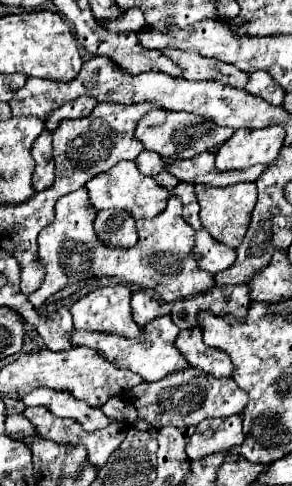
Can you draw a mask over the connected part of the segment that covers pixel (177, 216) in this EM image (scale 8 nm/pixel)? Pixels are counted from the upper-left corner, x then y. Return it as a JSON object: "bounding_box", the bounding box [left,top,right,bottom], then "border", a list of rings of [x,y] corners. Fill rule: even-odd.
{"bounding_box":[29,188,215,308],"border":[[[79,188],[57,200],[55,220],[39,234],[39,258],[47,270],[47,276],[41,288],[29,294],[29,302],[35,308],[41,308],[49,296],[57,294],[65,286],[91,278],[119,278],[121,282],[135,284],[139,288],[153,288],[165,302],[175,302],[207,292],[211,284],[215,284],[213,276],[195,264],[195,230],[181,218],[179,198],[171,196],[163,214],[136,221],[136,225],[139,225],[139,242],[129,250],[105,246],[93,228],[95,218],[97,210],[91,208],[85,188]]]}

